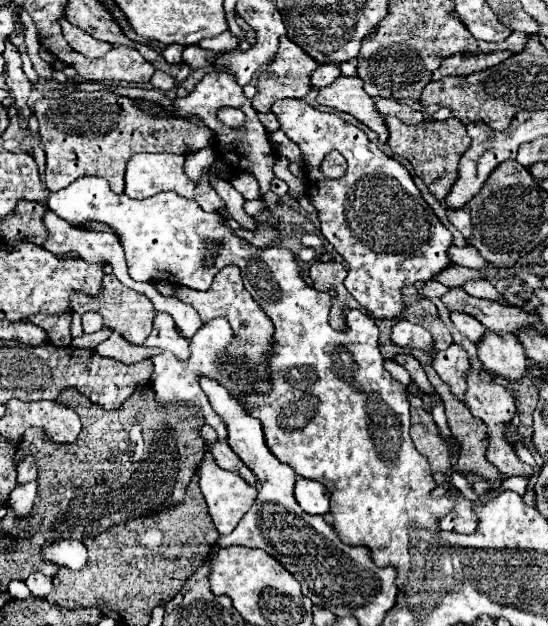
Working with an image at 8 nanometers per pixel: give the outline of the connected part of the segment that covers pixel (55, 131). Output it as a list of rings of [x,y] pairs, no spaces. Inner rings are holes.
[[[70,92],[64,98],[42,98],[34,104],[34,114],[40,122],[40,138],[46,152],[46,186],[56,192],[70,186],[80,176],[102,176],[110,182],[112,192],[124,192],[124,168],[136,152],[172,152],[192,154],[214,144],[214,134],[206,126],[196,126],[182,118],[158,118],[140,112],[134,100],[116,96],[112,92]],[[156,128],[164,128],[164,136],[156,136]]]

